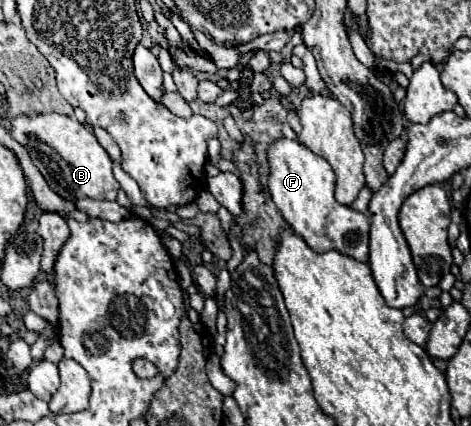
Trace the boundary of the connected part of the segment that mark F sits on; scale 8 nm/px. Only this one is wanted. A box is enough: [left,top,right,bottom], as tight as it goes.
[268,139,370,263]

